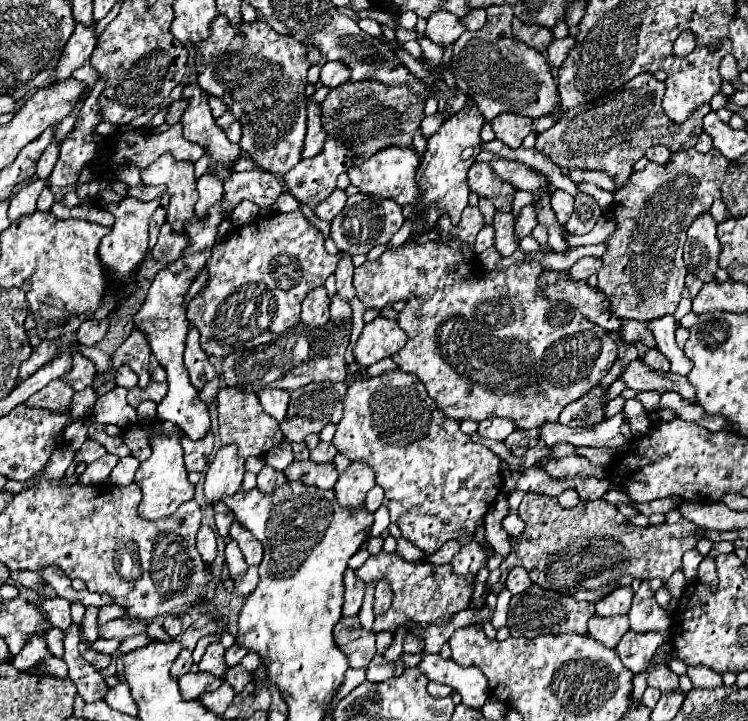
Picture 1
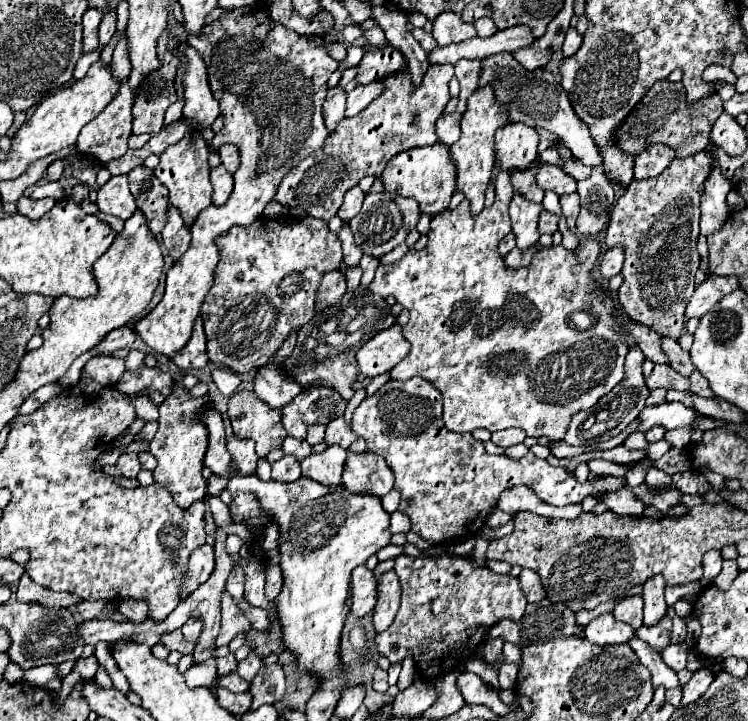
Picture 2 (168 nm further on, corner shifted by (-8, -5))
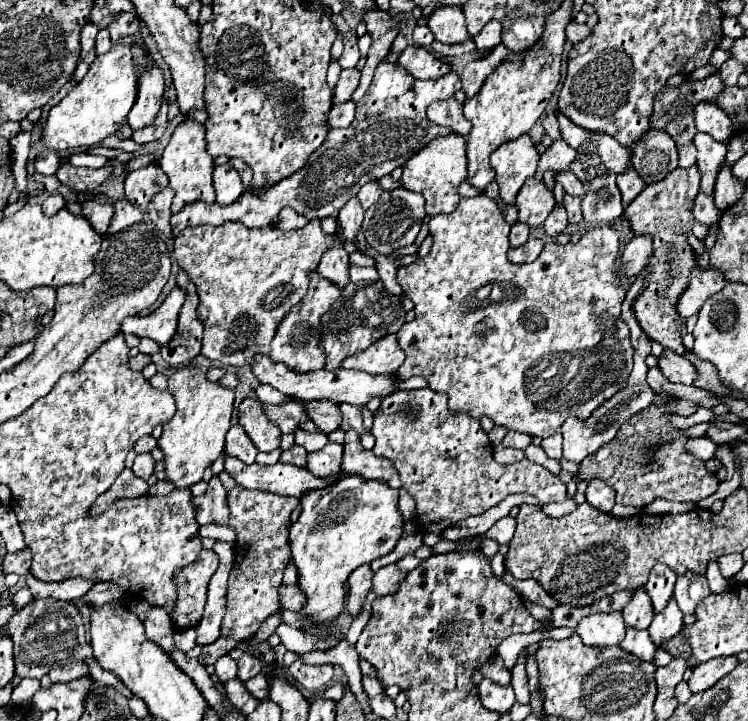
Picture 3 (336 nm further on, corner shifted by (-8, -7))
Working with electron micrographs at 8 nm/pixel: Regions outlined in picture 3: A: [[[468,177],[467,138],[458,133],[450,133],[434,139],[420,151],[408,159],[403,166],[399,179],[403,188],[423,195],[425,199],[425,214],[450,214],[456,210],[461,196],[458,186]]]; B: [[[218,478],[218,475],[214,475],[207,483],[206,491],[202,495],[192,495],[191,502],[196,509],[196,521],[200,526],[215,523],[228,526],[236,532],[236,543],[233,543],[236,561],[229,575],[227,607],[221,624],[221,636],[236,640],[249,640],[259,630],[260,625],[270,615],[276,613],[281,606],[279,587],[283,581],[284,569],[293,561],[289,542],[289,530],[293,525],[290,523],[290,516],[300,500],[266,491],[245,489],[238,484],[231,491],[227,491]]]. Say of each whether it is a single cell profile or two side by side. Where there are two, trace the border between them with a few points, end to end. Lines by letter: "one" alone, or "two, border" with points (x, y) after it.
A: one
B: two, border (227, 491), (226, 502), (229, 510), (227, 525)

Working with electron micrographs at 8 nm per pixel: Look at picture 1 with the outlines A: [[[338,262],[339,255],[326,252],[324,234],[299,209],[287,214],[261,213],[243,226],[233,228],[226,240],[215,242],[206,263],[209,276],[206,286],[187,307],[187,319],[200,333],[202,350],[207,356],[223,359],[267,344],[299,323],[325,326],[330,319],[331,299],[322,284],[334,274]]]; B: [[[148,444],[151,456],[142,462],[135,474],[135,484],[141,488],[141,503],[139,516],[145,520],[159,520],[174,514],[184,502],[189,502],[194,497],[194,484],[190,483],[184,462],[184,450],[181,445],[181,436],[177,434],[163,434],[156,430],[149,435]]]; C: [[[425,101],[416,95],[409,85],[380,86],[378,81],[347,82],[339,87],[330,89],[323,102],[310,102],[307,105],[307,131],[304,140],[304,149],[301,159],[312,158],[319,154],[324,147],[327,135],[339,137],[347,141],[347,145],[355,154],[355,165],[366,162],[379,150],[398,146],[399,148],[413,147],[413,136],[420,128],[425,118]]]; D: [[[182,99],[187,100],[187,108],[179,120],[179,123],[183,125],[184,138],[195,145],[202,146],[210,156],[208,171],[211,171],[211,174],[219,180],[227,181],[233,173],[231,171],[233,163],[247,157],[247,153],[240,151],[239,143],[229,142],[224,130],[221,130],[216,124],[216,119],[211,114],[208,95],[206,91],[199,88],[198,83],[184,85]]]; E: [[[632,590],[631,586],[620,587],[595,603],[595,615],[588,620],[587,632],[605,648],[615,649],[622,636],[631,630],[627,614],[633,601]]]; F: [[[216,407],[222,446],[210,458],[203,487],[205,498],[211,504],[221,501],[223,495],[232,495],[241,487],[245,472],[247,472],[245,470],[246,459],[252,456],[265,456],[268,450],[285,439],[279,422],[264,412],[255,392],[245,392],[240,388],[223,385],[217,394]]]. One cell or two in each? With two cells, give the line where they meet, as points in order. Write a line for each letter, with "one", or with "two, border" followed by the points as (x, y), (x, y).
A: two, border (322, 286), (314, 287), (301, 301), (301, 322)
B: one
C: two, border (321, 103), (322, 129), (327, 134)
D: one
E: two, border (595, 615), (611, 615), (626, 615)
F: two, border (222, 445), (234, 443), (237, 446), (238, 453), (245, 459)

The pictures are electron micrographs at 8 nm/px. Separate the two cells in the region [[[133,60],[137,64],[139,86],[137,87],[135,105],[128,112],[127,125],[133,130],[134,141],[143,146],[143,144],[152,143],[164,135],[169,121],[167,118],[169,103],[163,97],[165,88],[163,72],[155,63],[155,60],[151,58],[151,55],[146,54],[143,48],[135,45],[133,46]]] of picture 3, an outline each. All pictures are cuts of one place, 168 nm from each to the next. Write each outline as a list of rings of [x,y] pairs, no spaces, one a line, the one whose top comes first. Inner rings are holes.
[[[138,45],[133,46],[133,60],[137,64],[139,86],[135,105],[128,112],[127,125],[137,131],[154,124],[164,100],[165,87],[162,70]]]
[[[164,99],[154,124],[146,127],[145,129],[133,131],[133,139],[138,145],[143,146],[143,144],[146,143],[152,143],[164,135],[169,121],[167,118],[168,108],[169,103]]]

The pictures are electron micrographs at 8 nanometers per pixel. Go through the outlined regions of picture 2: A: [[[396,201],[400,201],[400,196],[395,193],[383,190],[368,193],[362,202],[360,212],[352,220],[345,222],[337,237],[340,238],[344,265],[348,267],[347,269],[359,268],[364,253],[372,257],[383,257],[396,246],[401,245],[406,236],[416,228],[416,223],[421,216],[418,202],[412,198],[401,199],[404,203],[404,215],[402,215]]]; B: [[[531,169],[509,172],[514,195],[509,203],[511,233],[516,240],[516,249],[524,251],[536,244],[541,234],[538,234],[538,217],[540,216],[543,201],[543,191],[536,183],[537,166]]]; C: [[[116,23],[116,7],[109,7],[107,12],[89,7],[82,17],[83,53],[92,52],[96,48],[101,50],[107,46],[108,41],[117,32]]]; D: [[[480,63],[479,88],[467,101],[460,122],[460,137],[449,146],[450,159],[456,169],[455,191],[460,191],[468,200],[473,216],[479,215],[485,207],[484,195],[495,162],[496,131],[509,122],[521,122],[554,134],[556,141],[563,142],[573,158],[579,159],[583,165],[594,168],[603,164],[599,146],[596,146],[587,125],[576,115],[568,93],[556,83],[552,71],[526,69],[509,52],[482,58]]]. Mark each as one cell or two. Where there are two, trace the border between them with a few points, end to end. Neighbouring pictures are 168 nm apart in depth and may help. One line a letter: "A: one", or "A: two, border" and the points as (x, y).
A: two, border (349, 222), (348, 225), (355, 244), (363, 253)
B: two, border (514, 192), (521, 193), (528, 200), (540, 204)
C: two, border (103, 12), (98, 26), (99, 47)
D: two, border (479, 88), (487, 86), (492, 90), (492, 97), (505, 110), (509, 121)

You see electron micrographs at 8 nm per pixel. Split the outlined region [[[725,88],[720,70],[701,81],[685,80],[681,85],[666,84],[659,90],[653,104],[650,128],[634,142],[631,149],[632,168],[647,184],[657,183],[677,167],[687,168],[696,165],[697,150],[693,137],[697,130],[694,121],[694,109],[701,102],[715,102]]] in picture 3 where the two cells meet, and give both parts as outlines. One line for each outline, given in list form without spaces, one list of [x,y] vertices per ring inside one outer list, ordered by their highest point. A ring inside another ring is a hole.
[[[718,70],[701,81],[685,80],[677,86],[666,84],[663,89],[659,90],[659,94],[656,94],[650,118],[650,128],[665,131],[674,139],[679,154],[679,167],[692,167],[697,162],[697,150],[693,142],[693,137],[697,133],[694,121],[696,105],[701,102],[715,102],[724,88],[725,82],[722,80],[720,70]]]
[[[649,129],[634,142],[631,152],[630,166],[647,184],[661,181],[679,166],[676,143],[665,131]]]

